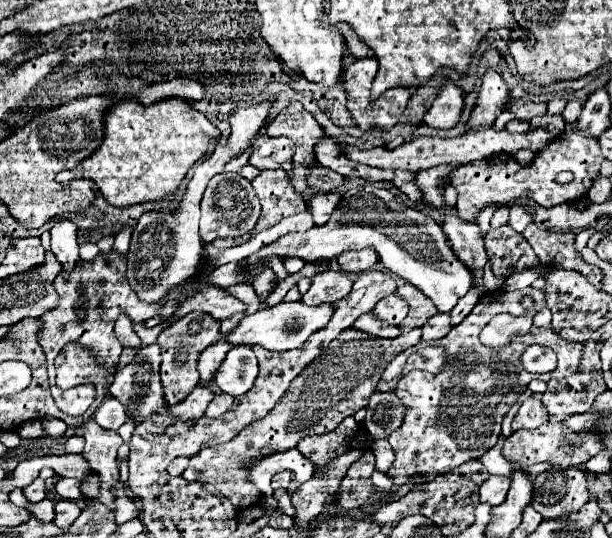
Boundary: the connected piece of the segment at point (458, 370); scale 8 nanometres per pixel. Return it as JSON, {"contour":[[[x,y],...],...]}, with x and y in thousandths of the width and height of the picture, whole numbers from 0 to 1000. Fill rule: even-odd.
{"contour":[[[755,602],[742,606],[732,625],[716,632],[716,643],[729,647],[732,654],[732,673],[722,691],[703,695],[680,688],[657,699],[647,714],[644,729],[654,736],[654,743],[660,743],[660,751],[667,751],[667,773],[660,777],[660,788],[632,814],[647,846],[631,877],[631,883],[644,888],[644,903],[637,911],[614,907],[605,929],[588,941],[588,952],[601,963],[624,941],[631,922],[670,896],[670,888],[690,885],[690,896],[703,896],[716,881],[732,881],[768,855],[784,855],[814,822],[820,777],[833,755],[846,747],[837,740],[853,732],[871,704],[895,710],[899,704],[917,706],[935,699],[954,647],[948,636],[931,636],[912,625],[900,604],[894,610],[866,610],[866,617],[853,625],[853,651],[840,654],[810,654],[794,647],[784,639],[784,632],[778,632],[778,617],[755,617]],[[869,639],[882,639],[908,654],[912,680],[902,691],[876,697],[853,684],[853,654]]]}

